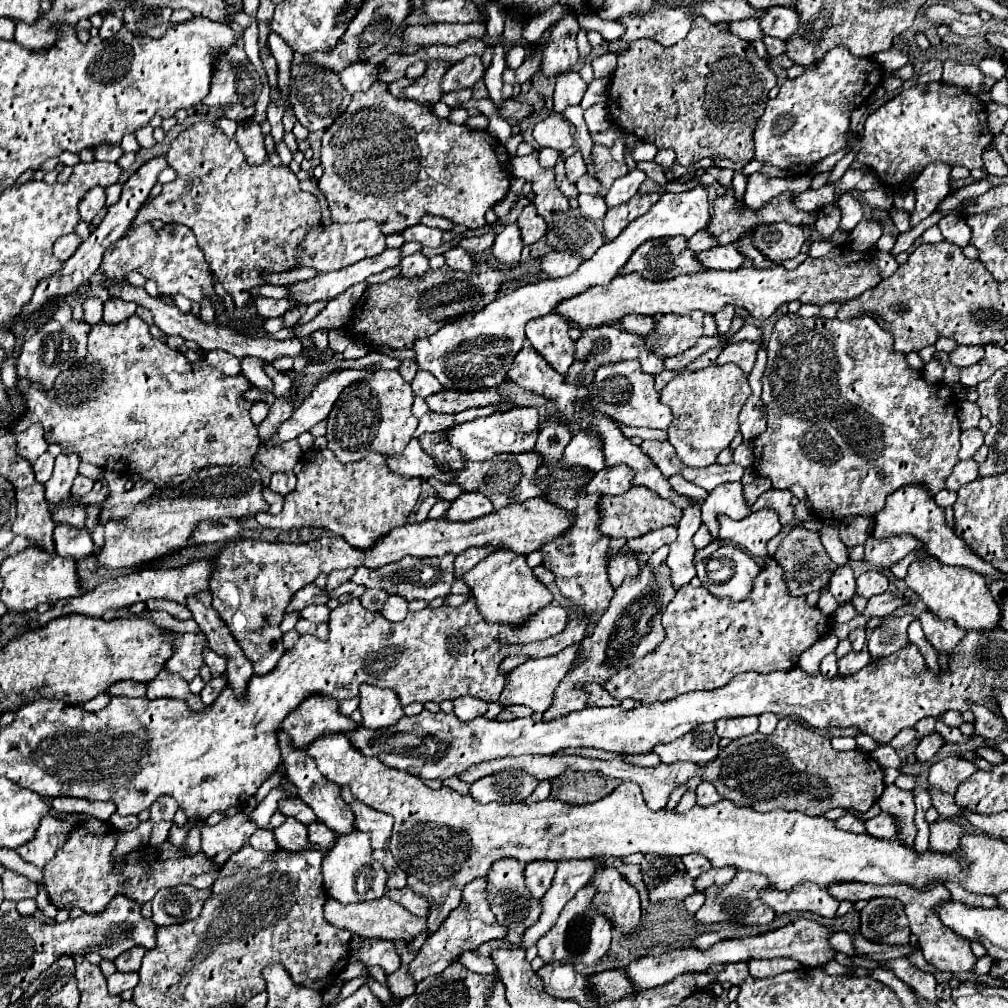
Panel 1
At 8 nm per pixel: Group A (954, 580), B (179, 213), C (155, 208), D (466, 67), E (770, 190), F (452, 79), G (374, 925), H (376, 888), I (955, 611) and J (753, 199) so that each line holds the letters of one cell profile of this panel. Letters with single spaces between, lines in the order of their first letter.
A I
B C
D F
E J
G
H

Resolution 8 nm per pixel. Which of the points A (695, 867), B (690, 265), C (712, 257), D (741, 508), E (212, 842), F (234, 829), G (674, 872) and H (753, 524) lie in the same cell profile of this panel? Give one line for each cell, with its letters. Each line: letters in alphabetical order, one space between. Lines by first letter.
A
B
C
D
E F
G
H

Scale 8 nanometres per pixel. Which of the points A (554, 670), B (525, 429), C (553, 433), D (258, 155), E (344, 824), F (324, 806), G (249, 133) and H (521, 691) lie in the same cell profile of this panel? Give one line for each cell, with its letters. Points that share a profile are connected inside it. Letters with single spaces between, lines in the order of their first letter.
A H
B
C
D G
E F

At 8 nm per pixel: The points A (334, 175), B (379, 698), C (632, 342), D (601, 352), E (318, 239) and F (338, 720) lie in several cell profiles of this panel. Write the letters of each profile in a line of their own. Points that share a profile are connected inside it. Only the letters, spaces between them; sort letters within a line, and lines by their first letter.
A
B
C D
E
F

